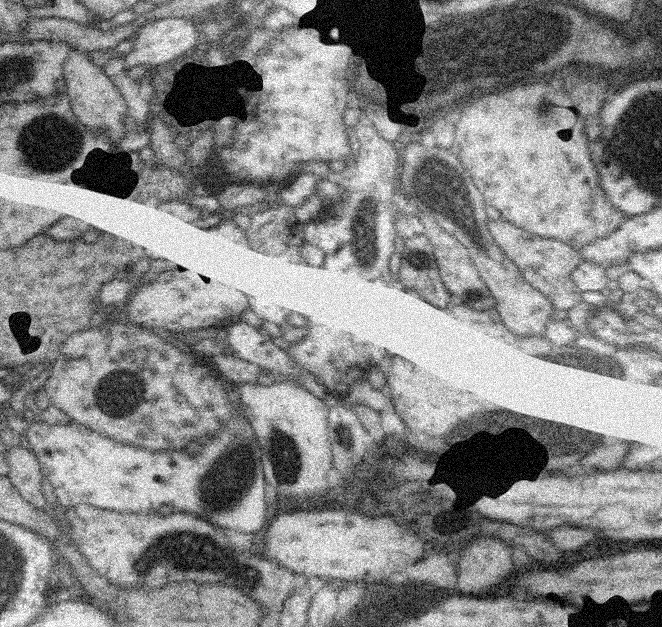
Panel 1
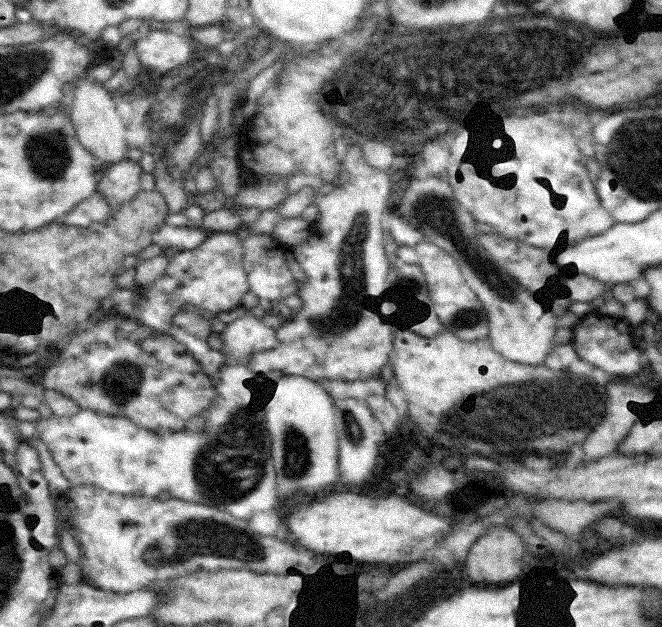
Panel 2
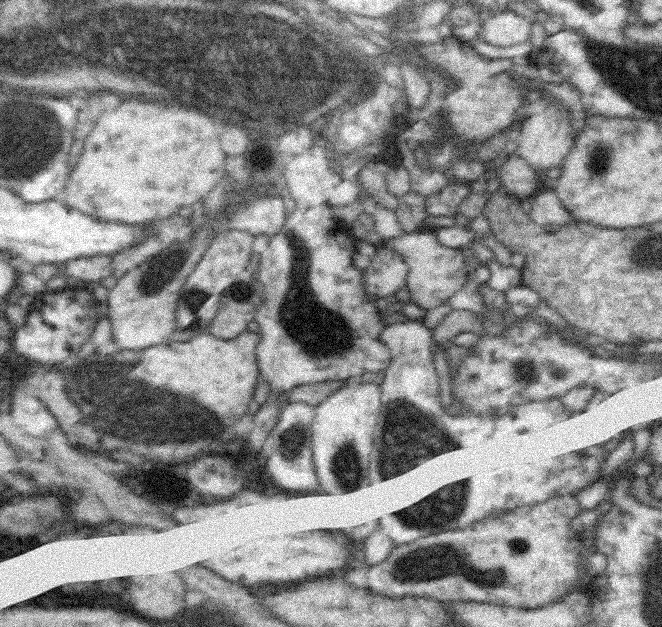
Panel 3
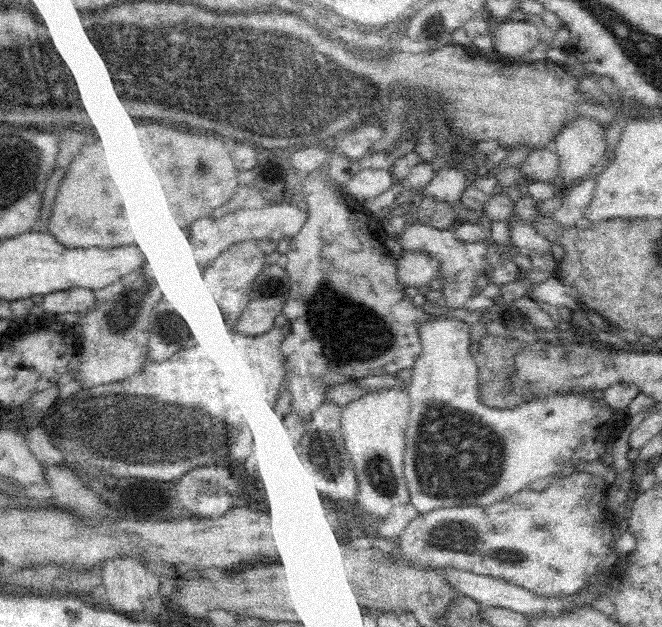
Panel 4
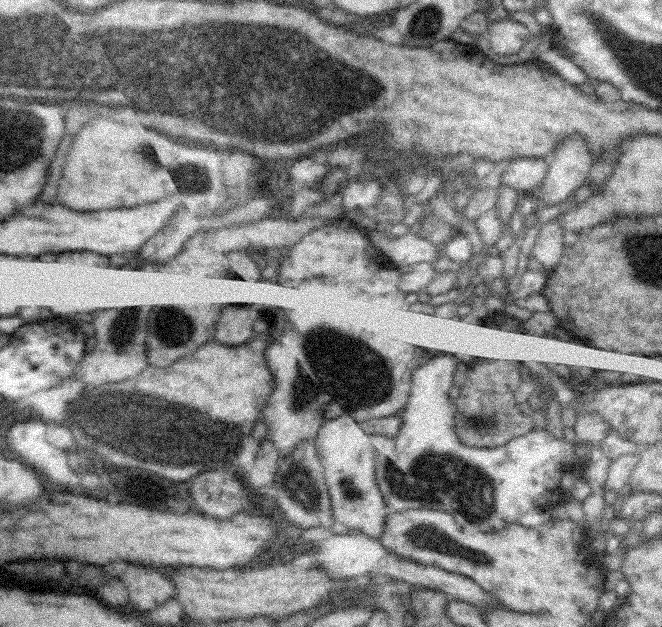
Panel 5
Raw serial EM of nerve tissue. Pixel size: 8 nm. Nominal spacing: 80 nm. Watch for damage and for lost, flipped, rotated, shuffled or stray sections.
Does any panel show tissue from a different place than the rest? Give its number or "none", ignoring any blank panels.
none

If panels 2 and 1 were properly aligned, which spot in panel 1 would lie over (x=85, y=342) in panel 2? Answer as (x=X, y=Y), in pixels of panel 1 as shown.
(x=80, y=355)

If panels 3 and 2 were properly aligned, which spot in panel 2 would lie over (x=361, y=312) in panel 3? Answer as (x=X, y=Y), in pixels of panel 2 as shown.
(x=287, y=312)

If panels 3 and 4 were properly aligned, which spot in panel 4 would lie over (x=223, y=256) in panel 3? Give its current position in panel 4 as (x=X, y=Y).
(x=233, y=264)

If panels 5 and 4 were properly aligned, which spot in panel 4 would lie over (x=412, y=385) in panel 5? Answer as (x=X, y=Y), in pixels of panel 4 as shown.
(x=423, y=345)

